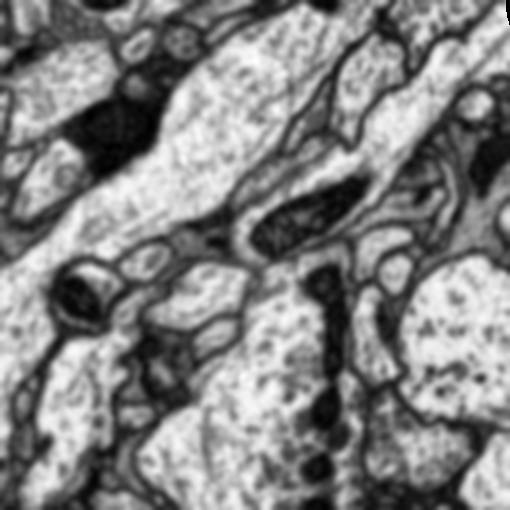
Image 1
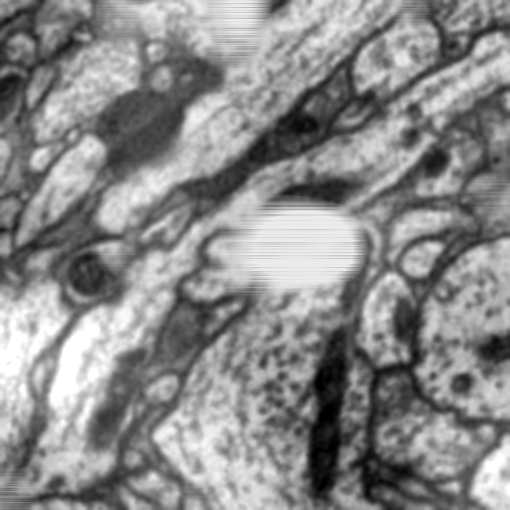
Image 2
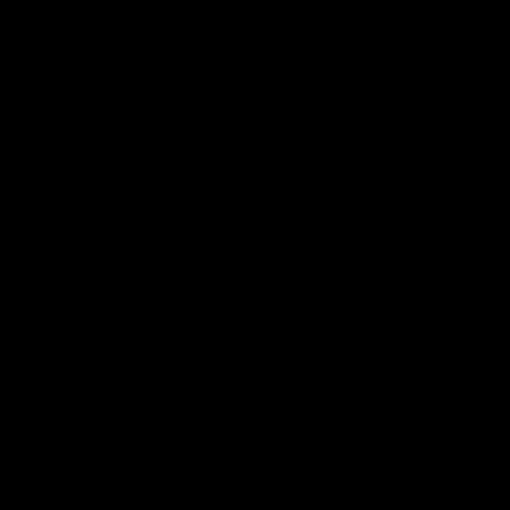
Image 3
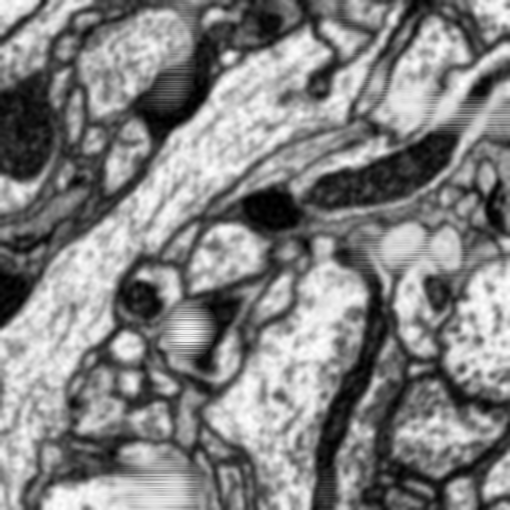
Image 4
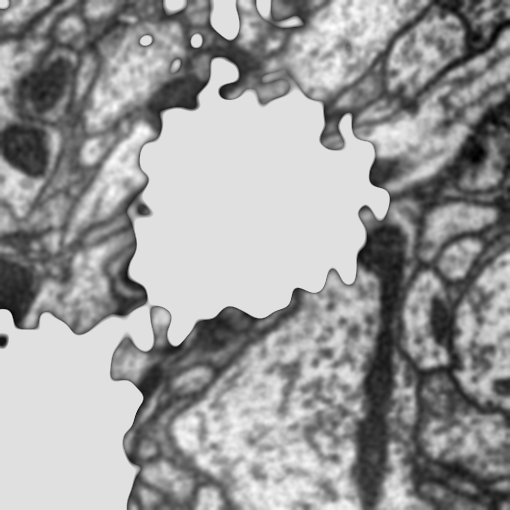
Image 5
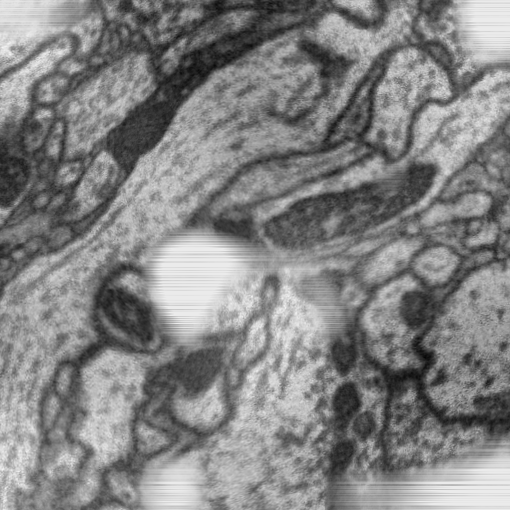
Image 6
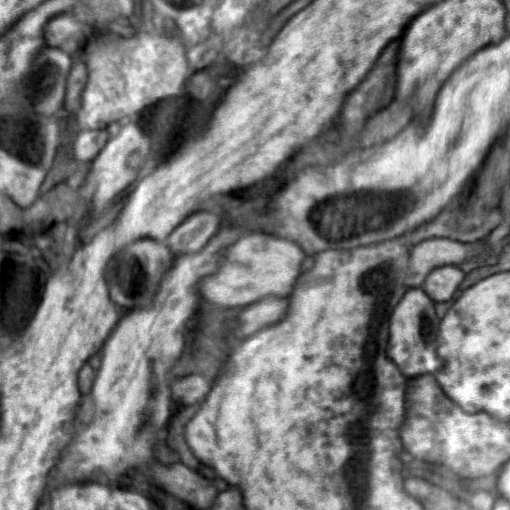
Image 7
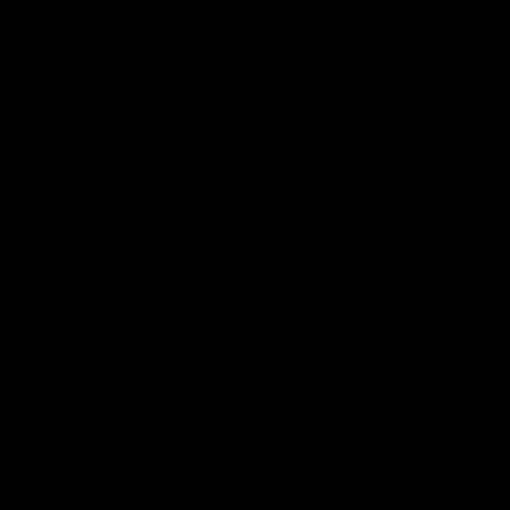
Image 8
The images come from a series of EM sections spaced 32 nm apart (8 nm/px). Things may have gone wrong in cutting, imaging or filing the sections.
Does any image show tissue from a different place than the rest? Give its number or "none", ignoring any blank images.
none

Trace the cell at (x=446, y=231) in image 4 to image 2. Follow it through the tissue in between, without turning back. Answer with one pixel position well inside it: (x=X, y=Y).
(x=420, y=261)

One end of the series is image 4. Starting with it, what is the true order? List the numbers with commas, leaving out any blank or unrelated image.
4, 6, 1, 7, 5, 2

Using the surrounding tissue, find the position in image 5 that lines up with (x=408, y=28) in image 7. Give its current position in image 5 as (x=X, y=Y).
(x=391, y=44)

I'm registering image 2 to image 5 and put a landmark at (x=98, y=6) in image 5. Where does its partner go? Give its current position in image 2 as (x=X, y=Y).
(x=49, y=22)

